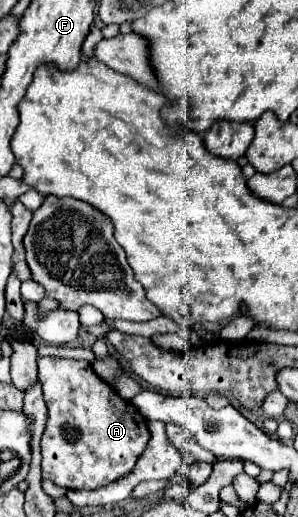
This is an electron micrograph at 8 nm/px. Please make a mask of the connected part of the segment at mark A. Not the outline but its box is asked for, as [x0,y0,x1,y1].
[38,358,150,490]

